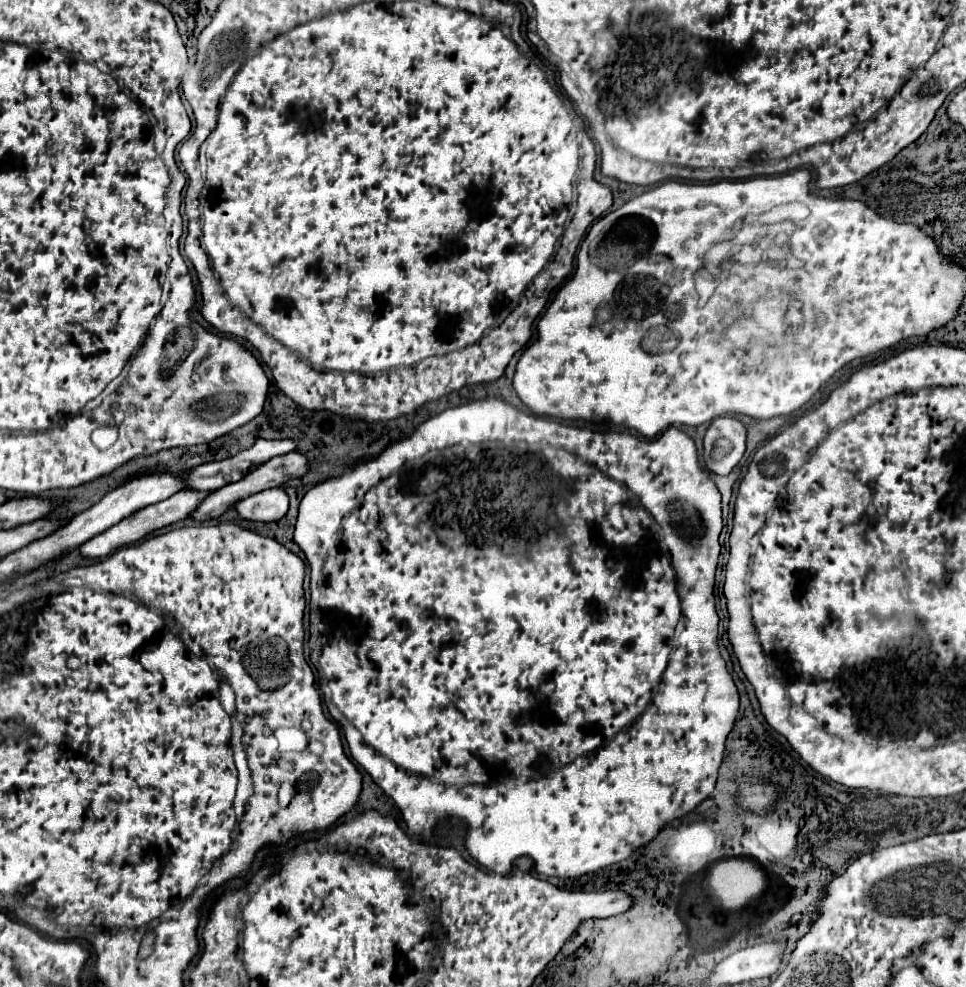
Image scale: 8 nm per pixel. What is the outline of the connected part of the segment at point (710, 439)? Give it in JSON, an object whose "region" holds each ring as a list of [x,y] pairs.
{"region":[[[717,417],[703,439],[703,459],[711,473],[727,475],[745,453],[745,425],[737,417]]]}

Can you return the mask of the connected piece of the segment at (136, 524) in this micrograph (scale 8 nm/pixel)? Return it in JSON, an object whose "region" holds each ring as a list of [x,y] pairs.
{"region":[[[185,489],[185,491],[179,491],[179,493],[175,493],[173,497],[169,497],[169,499],[165,499],[165,501],[147,505],[147,507],[143,507],[143,509],[131,513],[129,517],[125,517],[125,519],[119,521],[117,525],[109,527],[107,531],[95,535],[91,541],[83,543],[83,545],[81,545],[81,553],[83,553],[85,557],[99,559],[99,557],[105,557],[105,555],[109,555],[111,551],[119,549],[119,547],[133,545],[133,543],[137,543],[139,539],[143,539],[145,535],[149,535],[151,531],[163,529],[163,527],[167,527],[167,525],[173,525],[173,523],[177,523],[177,521],[181,521],[181,519],[191,517],[207,495],[209,495],[209,493],[197,493],[197,491],[193,491],[193,489]]]}

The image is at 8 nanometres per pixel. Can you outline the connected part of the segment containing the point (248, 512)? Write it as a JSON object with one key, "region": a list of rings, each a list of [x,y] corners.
{"region":[[[269,489],[251,495],[235,505],[239,517],[249,521],[279,521],[289,509],[289,497],[283,489]]]}

